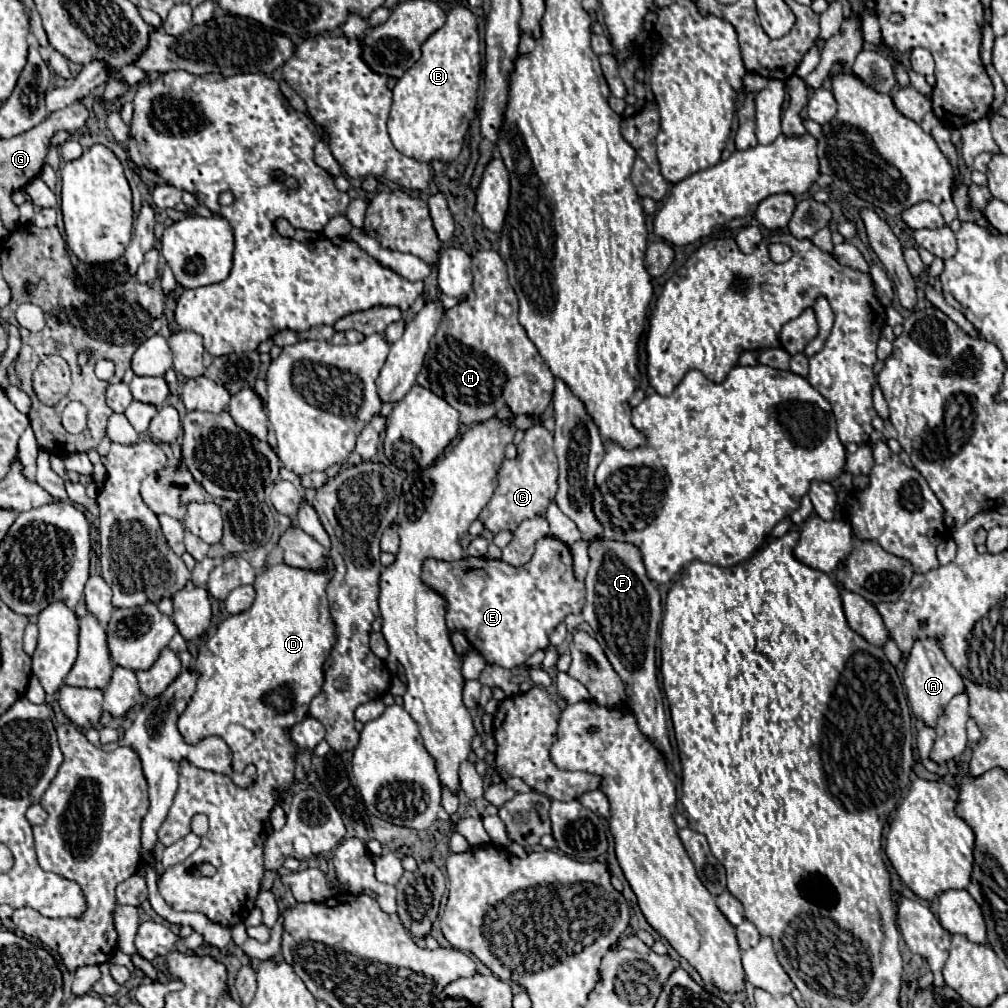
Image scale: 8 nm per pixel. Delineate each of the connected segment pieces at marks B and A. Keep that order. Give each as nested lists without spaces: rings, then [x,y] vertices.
[[[455,7],[449,11],[447,21],[441,29],[437,29],[421,47],[421,59],[397,81],[393,89],[393,105],[389,115],[389,135],[393,145],[407,157],[417,161],[441,161],[449,163],[459,157],[465,141],[465,133],[469,129],[469,121],[475,117],[475,103],[479,91],[479,73],[481,71],[480,35],[475,17],[465,7]]]
[[[937,639],[915,641],[911,655],[907,659],[907,665],[905,665],[903,683],[905,683],[905,689],[907,689],[907,699],[909,699],[913,715],[917,719],[921,719],[927,727],[935,727],[935,723],[937,723],[939,715],[943,713],[943,709],[947,707],[947,703],[955,695],[959,695],[959,691],[965,691],[959,673],[945,659],[941,647],[937,645]]]

